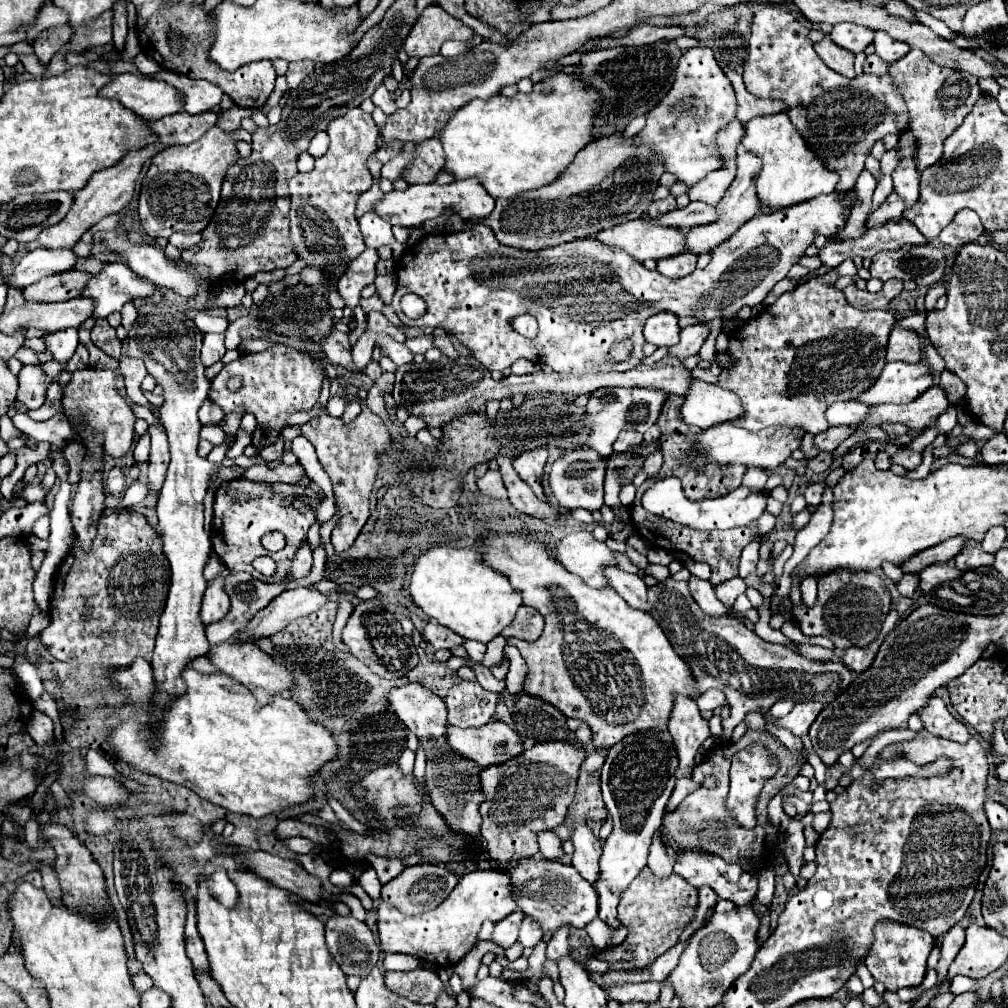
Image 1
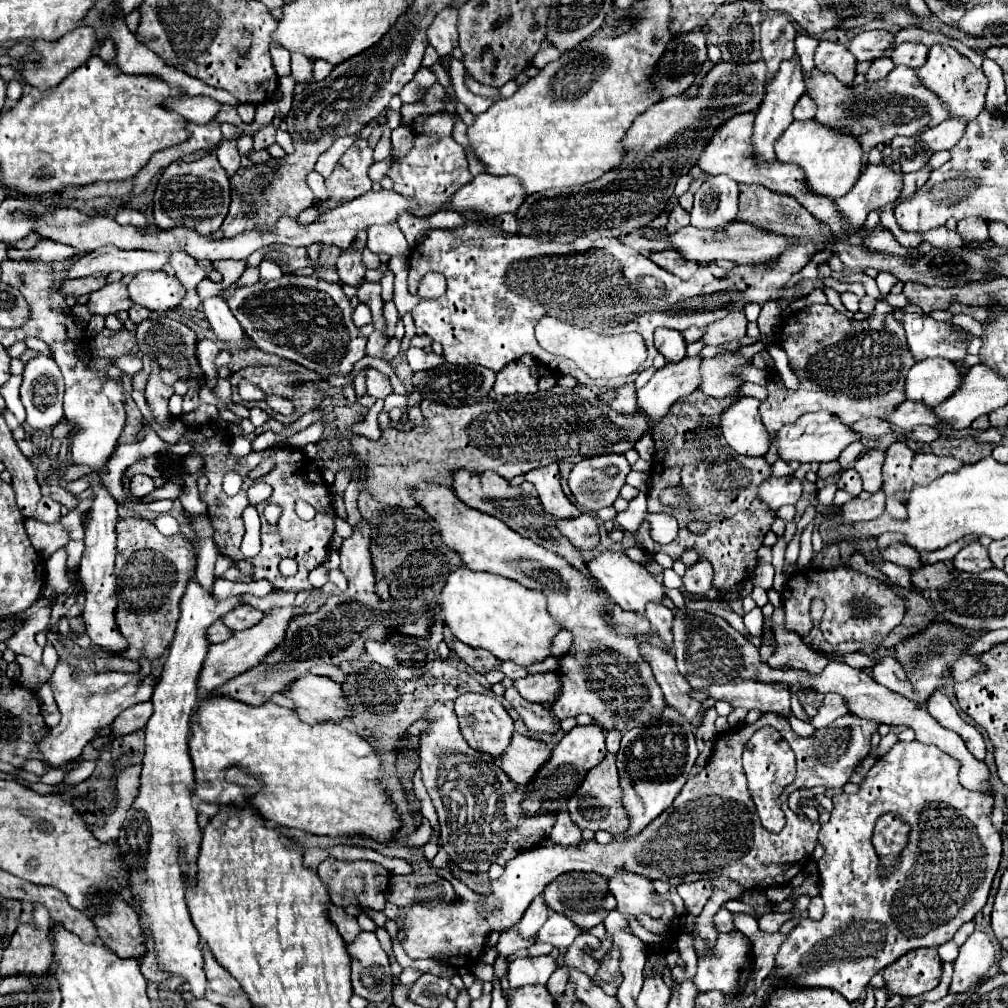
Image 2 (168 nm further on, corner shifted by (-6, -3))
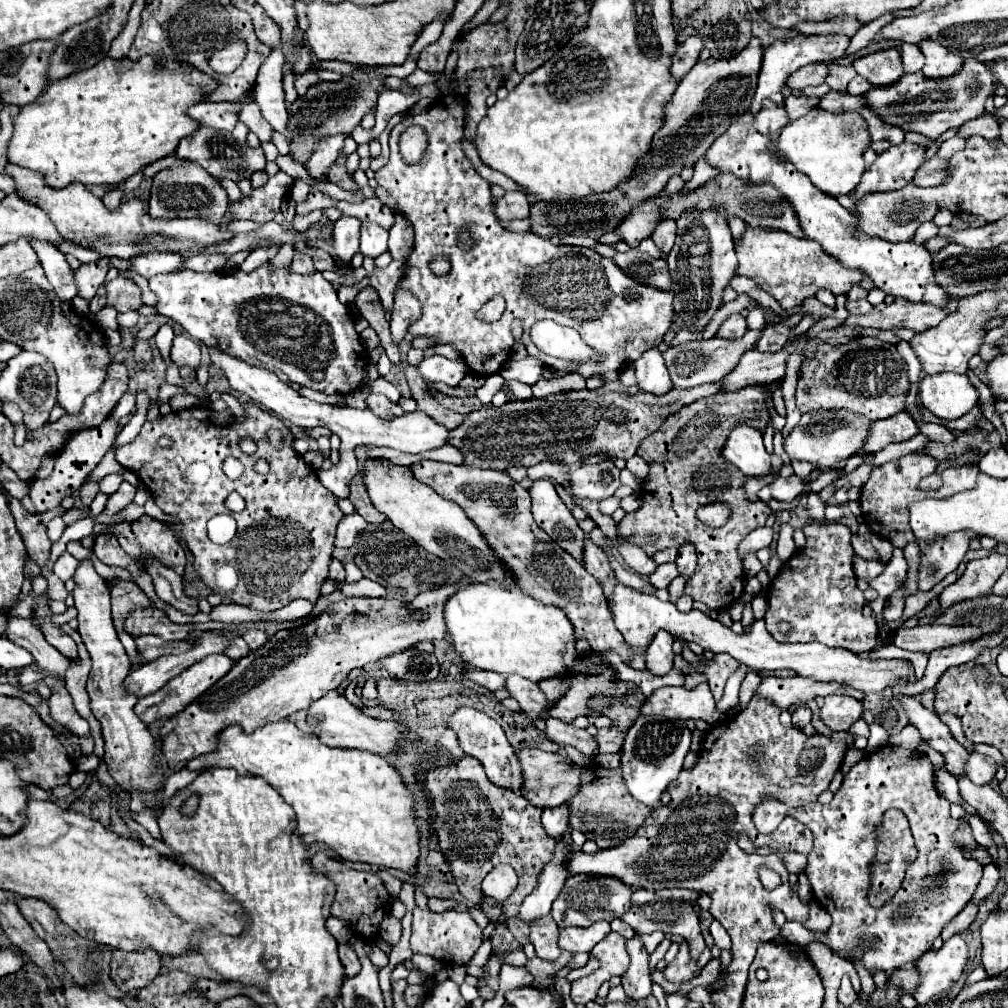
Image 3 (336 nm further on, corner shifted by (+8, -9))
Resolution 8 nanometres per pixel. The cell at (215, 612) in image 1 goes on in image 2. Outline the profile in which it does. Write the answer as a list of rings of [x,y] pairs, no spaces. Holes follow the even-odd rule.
[[[242,603],[242,605],[234,607],[232,611],[228,611],[228,613],[222,617],[222,623],[224,623],[226,627],[230,627],[232,631],[242,631],[242,629],[254,625],[256,621],[260,621],[262,615],[264,615],[262,611],[254,609],[254,607],[248,605],[248,603]]]

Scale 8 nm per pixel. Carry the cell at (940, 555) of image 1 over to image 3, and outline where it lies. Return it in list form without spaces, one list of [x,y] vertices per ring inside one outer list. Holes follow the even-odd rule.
[[[856,533],[852,535],[852,547],[854,547],[856,555],[860,555],[860,557],[864,557],[864,559],[878,559],[878,553],[876,553],[876,549],[872,547],[872,543],[870,543],[868,539],[856,535]]]

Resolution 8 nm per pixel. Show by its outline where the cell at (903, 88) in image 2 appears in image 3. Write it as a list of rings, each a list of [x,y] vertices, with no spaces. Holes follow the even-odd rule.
[[[964,59],[960,73],[946,79],[928,79],[922,71],[904,75],[902,81],[888,87],[874,87],[864,97],[868,105],[890,125],[902,131],[916,131],[928,139],[938,139],[948,129],[958,129],[966,121],[984,113],[984,103],[994,95],[994,75],[978,59]]]

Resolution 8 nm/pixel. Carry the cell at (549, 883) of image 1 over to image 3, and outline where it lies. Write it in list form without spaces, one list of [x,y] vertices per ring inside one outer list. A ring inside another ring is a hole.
[[[572,875],[566,881],[566,889],[558,895],[552,905],[552,917],[560,929],[564,927],[588,927],[596,921],[612,921],[622,917],[630,909],[632,887],[622,883],[620,879],[606,875]]]

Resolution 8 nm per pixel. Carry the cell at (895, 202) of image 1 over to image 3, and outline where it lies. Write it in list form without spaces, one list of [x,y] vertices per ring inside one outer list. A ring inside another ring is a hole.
[[[934,155],[930,161],[926,161],[926,165],[922,165],[922,169],[918,169],[914,183],[918,187],[942,185],[942,183],[946,183],[948,167],[950,167],[950,159],[942,159],[942,157]]]

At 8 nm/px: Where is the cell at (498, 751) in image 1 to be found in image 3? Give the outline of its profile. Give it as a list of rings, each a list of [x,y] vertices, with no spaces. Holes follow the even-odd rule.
[[[522,749],[522,751],[518,751],[518,761],[520,761],[522,771],[524,771],[522,795],[530,803],[534,803],[534,807],[540,807],[540,809],[558,807],[558,805],[570,801],[578,793],[578,787],[582,785],[582,781],[580,781],[582,769],[578,765],[574,765],[564,755],[546,753],[540,749]]]

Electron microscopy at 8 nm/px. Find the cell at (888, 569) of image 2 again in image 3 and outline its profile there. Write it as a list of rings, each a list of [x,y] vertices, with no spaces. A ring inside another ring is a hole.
[[[854,555],[854,559],[852,559],[852,567],[854,567],[856,577],[864,579],[864,581],[878,577],[882,573],[882,569],[884,569],[884,565],[880,561],[876,561],[876,559],[862,559],[858,555]]]

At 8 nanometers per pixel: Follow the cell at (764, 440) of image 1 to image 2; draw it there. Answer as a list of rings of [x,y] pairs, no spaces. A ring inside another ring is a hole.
[[[816,411],[816,413],[804,413],[798,421],[784,425],[776,439],[772,441],[772,445],[776,445],[776,455],[778,459],[790,463],[790,461],[798,461],[798,463],[822,463],[822,461],[834,461],[838,459],[838,455],[854,441],[858,441],[860,437],[856,433],[850,431],[848,425],[842,425],[834,415],[828,415],[828,411]]]

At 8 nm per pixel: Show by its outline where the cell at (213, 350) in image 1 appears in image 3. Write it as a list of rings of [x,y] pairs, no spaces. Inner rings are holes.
[[[174,337],[172,341],[172,361],[182,367],[182,365],[188,365],[188,367],[198,367],[200,365],[200,347],[194,339],[190,337]]]

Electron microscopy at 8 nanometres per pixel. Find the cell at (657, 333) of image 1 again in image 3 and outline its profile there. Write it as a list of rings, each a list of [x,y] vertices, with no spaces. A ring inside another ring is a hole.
[[[656,347],[642,353],[642,357],[634,361],[634,367],[636,367],[636,385],[640,391],[652,395],[666,395],[674,387],[668,369],[664,365],[662,353]]]

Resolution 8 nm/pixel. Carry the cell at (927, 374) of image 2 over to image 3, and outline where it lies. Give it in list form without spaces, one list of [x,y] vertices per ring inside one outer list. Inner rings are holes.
[[[938,373],[938,377],[928,375],[920,385],[920,397],[924,407],[942,419],[958,419],[966,415],[974,405],[978,405],[978,389],[970,383],[966,375],[954,373]]]

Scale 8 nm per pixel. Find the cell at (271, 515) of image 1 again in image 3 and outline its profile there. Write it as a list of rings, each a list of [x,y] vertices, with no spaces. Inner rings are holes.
[[[242,403],[242,413],[246,417],[238,421],[230,409],[216,413],[208,405],[172,411],[156,421],[146,421],[132,443],[116,449],[116,461],[140,477],[166,515],[180,519],[176,529],[194,555],[198,577],[212,591],[222,595],[224,601],[260,611],[280,609],[294,599],[308,599],[314,603],[320,597],[322,583],[328,579],[334,535],[344,513],[336,497],[320,483],[318,473],[294,451],[294,437],[288,423],[254,403]],[[272,425],[282,429],[286,439],[280,451],[272,449],[266,439],[266,429]],[[160,437],[168,437],[172,445],[158,449],[156,441]],[[242,437],[256,441],[258,451],[254,455],[244,455],[240,451],[238,441]],[[226,455],[238,457],[244,465],[242,477],[236,481],[230,481],[222,471]],[[258,459],[268,461],[270,471],[266,475],[254,471]],[[230,491],[238,491],[244,497],[246,509],[232,513],[238,523],[236,537],[226,545],[216,545],[206,533],[208,513],[230,513],[224,505]],[[222,565],[232,565],[238,573],[238,585],[232,591],[214,589],[214,573]]]

